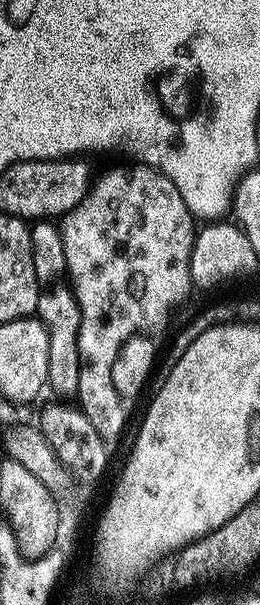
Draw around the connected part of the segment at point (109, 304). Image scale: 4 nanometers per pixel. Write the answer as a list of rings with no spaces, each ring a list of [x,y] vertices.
[[[129,165],[113,167],[92,180],[82,200],[65,212],[59,228],[65,254],[67,279],[77,297],[81,310],[79,353],[81,372],[77,386],[76,400],[80,410],[95,425],[95,429],[106,441],[117,439],[125,427],[125,419],[117,415],[123,401],[115,393],[111,381],[111,365],[126,341],[142,333],[153,333],[169,319],[169,314],[188,297],[193,287],[191,277],[191,253],[195,238],[195,217],[187,209],[179,189],[156,167]]]

